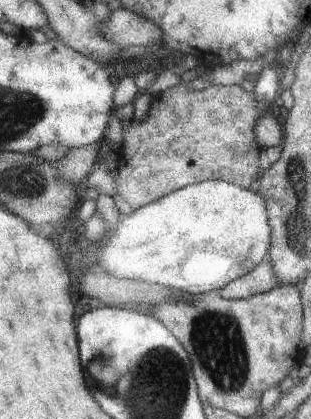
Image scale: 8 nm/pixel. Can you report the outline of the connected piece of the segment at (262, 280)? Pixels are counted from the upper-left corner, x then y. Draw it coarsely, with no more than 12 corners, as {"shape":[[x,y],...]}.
{"shape":[[268,257],[218,292],[245,300],[283,284]]}

